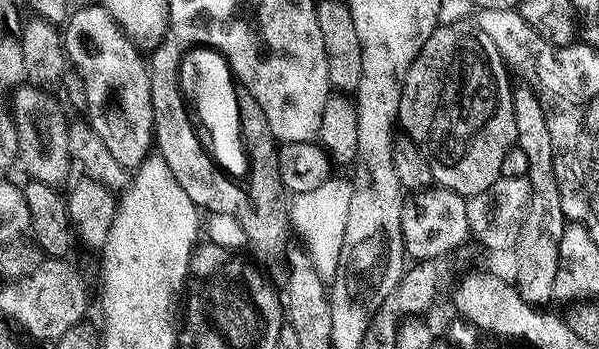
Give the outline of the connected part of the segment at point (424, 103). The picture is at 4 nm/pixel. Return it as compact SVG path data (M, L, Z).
M474 21L451 22L448 26L440 24L435 27L433 36L425 40L425 48L421 48L405 76L397 122L401 130L403 128L402 133L421 148L432 179L438 185L471 199L490 191L501 177L501 160L505 158L505 152L516 145L517 136L510 77L507 63L501 52L497 52L497 44L493 44L493 40L489 40L486 32Z

